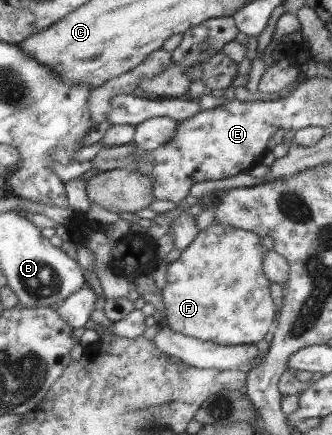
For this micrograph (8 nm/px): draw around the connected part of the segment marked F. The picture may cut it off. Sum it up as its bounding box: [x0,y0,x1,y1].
[162,223,276,345]

